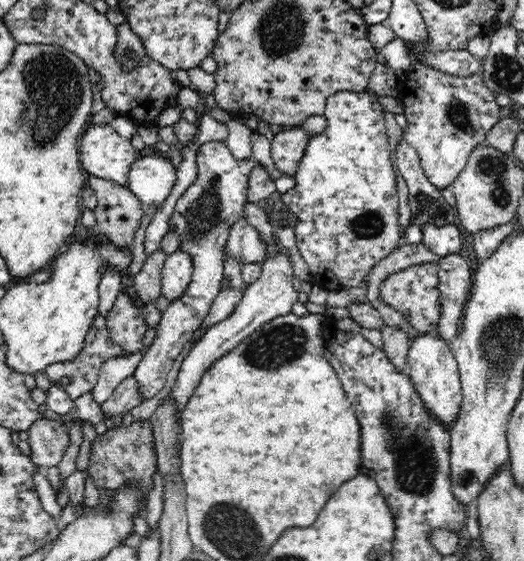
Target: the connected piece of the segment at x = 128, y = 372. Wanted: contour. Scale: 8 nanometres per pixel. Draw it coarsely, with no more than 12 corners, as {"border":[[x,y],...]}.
{"border":[[146,351],[113,357],[103,364],[92,393],[105,403],[132,377]]}

